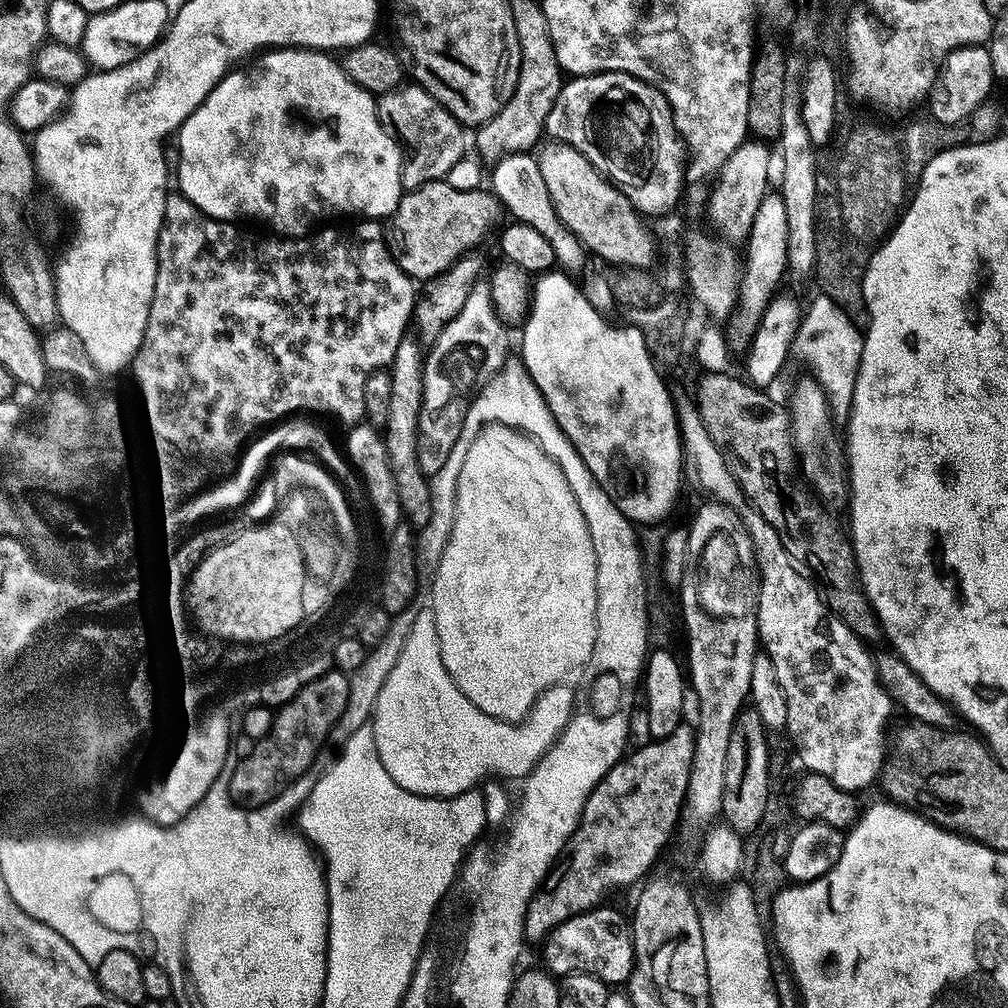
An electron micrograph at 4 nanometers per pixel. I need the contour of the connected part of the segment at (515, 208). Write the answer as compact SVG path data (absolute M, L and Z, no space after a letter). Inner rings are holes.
M519 152L510 156L504 156L490 172L491 191L500 199L503 211L512 215L513 221L534 226L538 234L543 234L554 246L557 265L569 274L577 274L584 268L584 256L586 249L580 243L579 238L569 230L558 218L554 202L550 198L550 190L546 190L546 181L542 179L540 161L535 155L527 152Z

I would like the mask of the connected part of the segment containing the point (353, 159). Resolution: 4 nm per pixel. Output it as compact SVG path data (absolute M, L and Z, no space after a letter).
M286 48L270 50L253 66L242 70L233 69L216 84L214 90L206 96L190 117L178 129L178 188L179 193L194 202L210 217L221 222L240 222L244 216L255 216L268 222L271 229L283 228L286 236L293 236L308 227L316 214L330 214L334 210L360 210L368 214L379 215L385 219L391 217L404 193L401 182L403 160L396 140L390 138L378 122L375 95L359 86L347 75L344 66L319 49Z

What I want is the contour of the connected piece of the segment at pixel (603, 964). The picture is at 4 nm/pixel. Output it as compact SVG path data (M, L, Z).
M597 906L590 912L583 912L566 922L562 922L543 941L544 964L543 967L557 978L563 978L572 973L584 973L596 976L607 986L624 986L632 976L632 963L636 960L634 946L632 945L632 929L629 921L620 912L612 908Z

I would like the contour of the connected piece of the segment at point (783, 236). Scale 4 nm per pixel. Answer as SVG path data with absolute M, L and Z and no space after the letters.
M770 192L764 196L754 216L754 222L751 223L744 247L746 247L746 262L742 278L738 280L735 304L737 306L762 306L765 311L772 297L779 291L778 286L783 276L786 276L788 267L786 206L778 192Z

